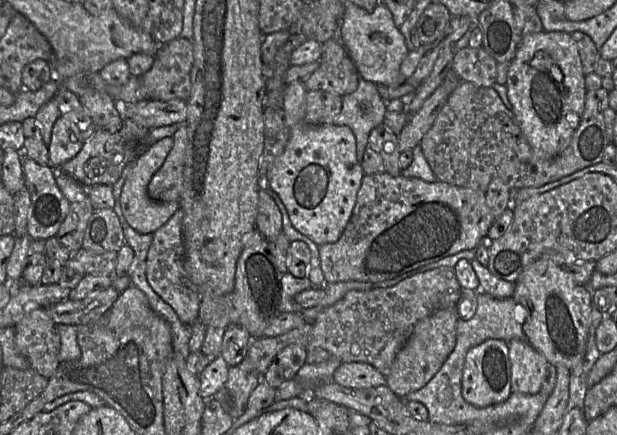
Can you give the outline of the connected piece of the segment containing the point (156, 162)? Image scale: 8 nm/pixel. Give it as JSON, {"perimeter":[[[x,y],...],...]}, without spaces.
{"perimeter":[[[165,137],[153,145],[140,156],[127,177],[120,195],[122,213],[127,223],[140,234],[154,234],[180,208],[178,201],[157,202],[148,195],[148,184],[153,175],[161,168],[173,147],[173,138]]]}

